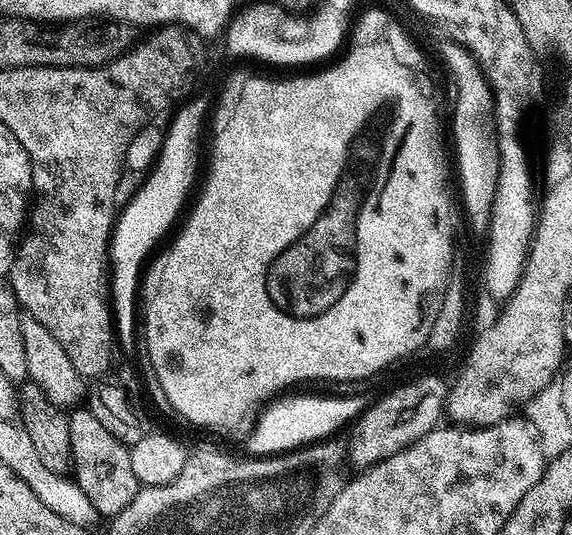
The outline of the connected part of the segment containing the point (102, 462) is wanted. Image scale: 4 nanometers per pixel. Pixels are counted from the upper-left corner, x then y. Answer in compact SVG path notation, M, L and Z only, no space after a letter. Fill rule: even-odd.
M88 410L69 413L69 437L71 438L72 478L84 490L88 502L98 511L99 517L113 518L136 498L140 487L136 473L132 471L132 458L127 445L121 444L104 427L96 414Z

